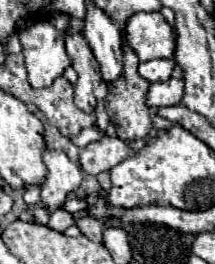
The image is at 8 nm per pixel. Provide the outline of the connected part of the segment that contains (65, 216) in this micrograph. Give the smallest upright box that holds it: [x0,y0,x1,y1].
[49,210,75,232]

